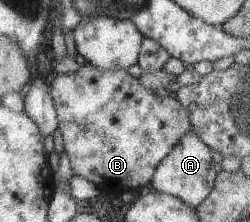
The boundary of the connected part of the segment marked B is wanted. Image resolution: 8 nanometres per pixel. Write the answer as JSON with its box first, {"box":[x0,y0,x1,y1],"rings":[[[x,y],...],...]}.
{"box":[52,62,196,197],"rings":[[[88,62],[76,73],[58,74],[52,86],[61,117],[59,129],[64,135],[73,171],[96,183],[102,193],[119,197],[124,191],[150,190],[159,165],[181,144],[188,132],[196,130],[193,114],[178,98],[164,97],[159,91],[146,89],[140,78],[136,79],[126,69],[105,70]]]}

